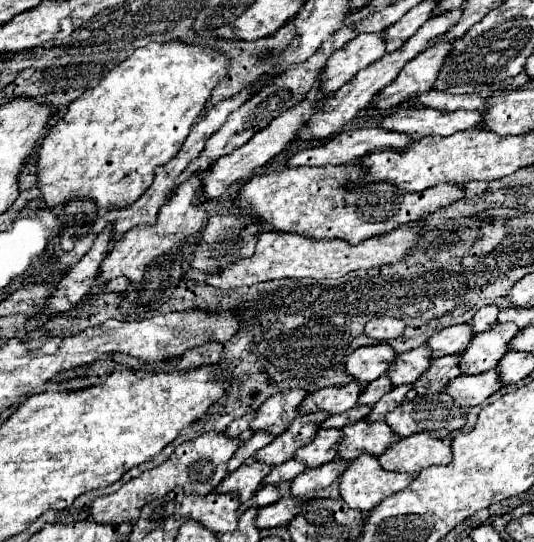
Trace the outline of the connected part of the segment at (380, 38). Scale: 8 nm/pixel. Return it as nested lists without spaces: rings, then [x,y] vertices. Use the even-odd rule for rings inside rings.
[[[359,34],[355,40],[347,42],[337,50],[325,64],[319,80],[323,82],[323,92],[333,94],[345,82],[349,82],[361,68],[377,62],[385,54],[385,36],[379,34]]]

